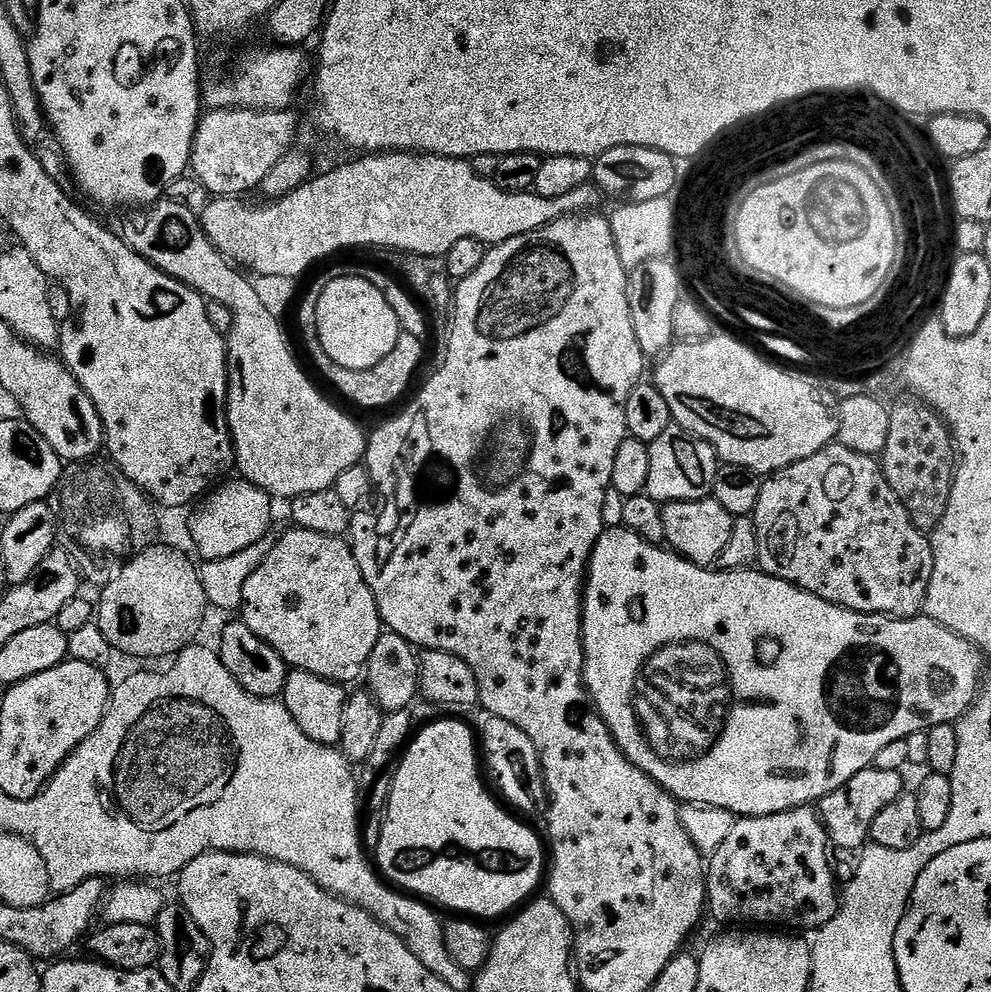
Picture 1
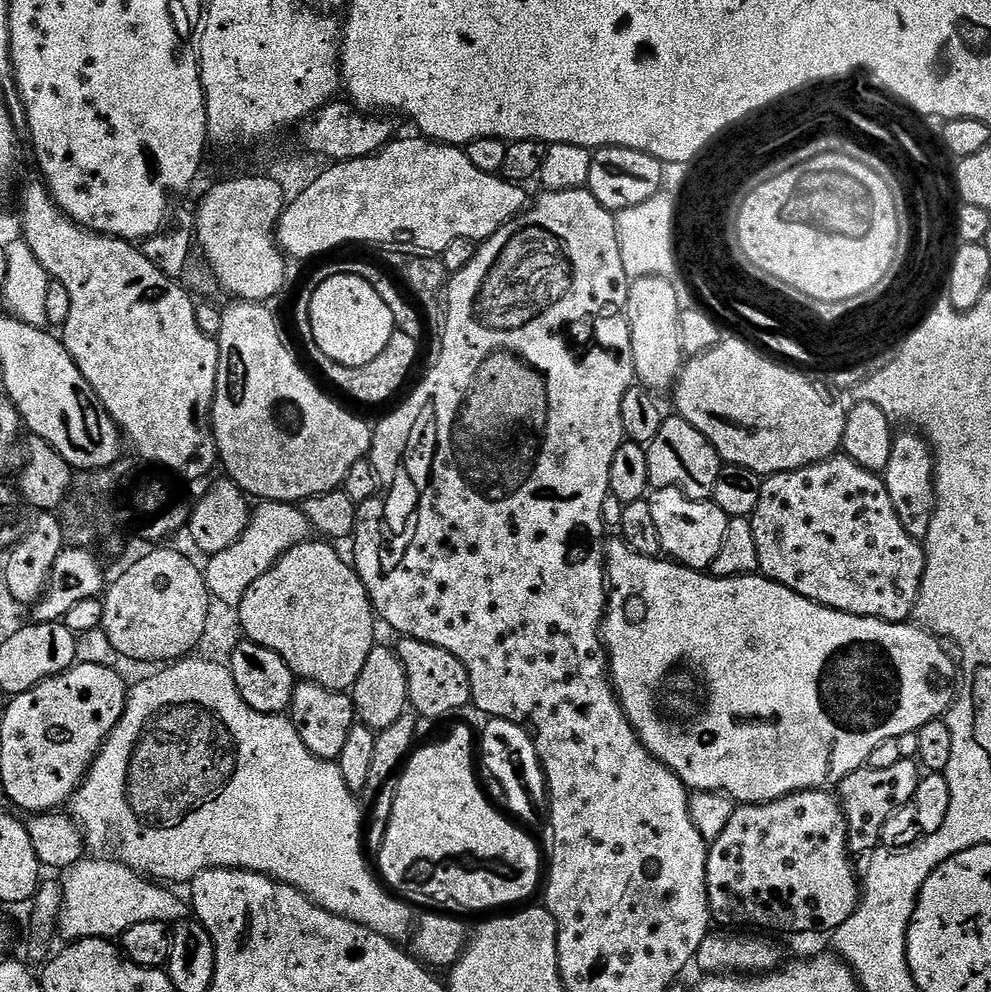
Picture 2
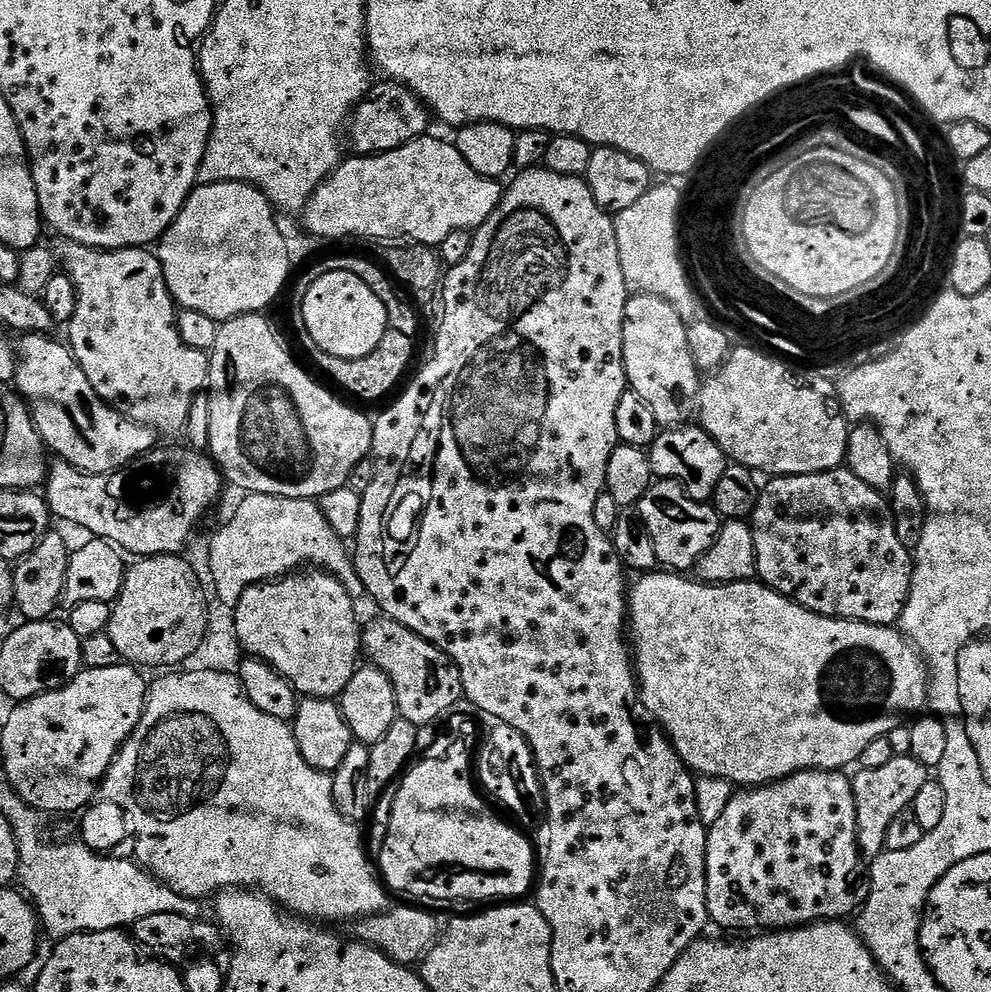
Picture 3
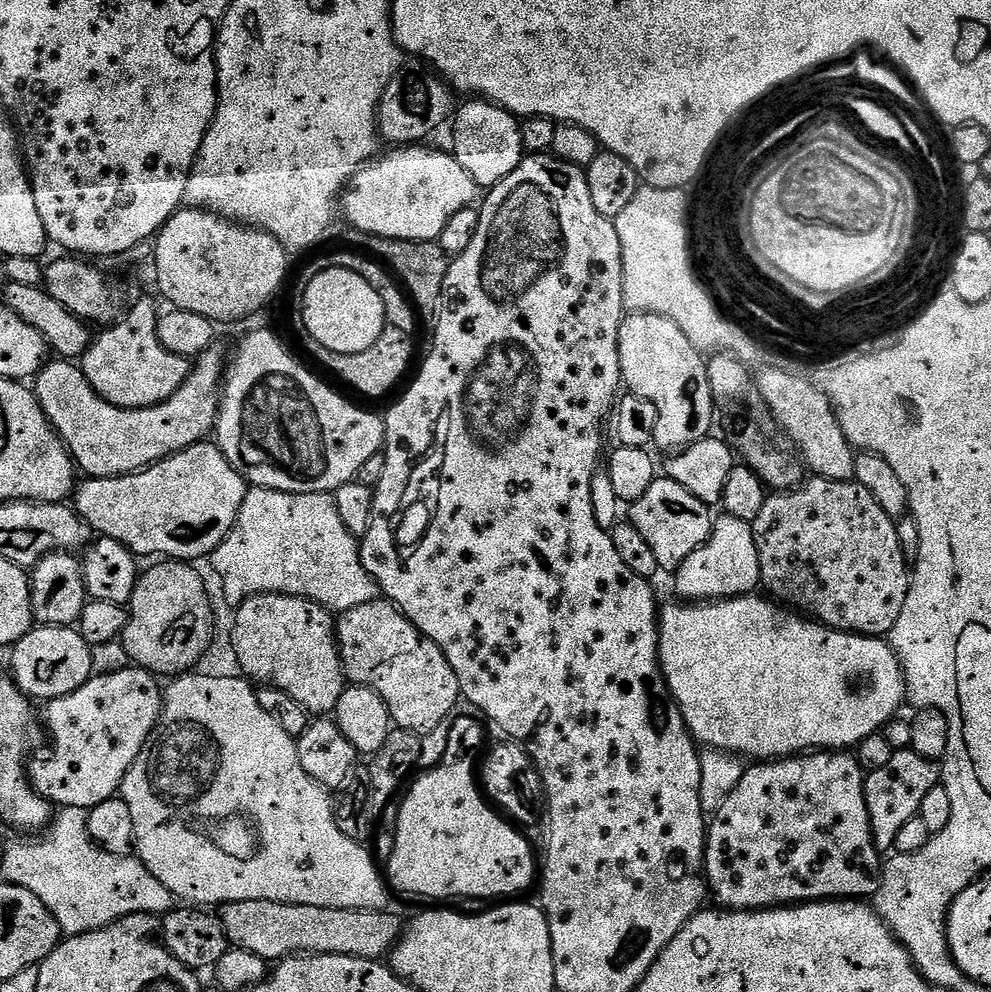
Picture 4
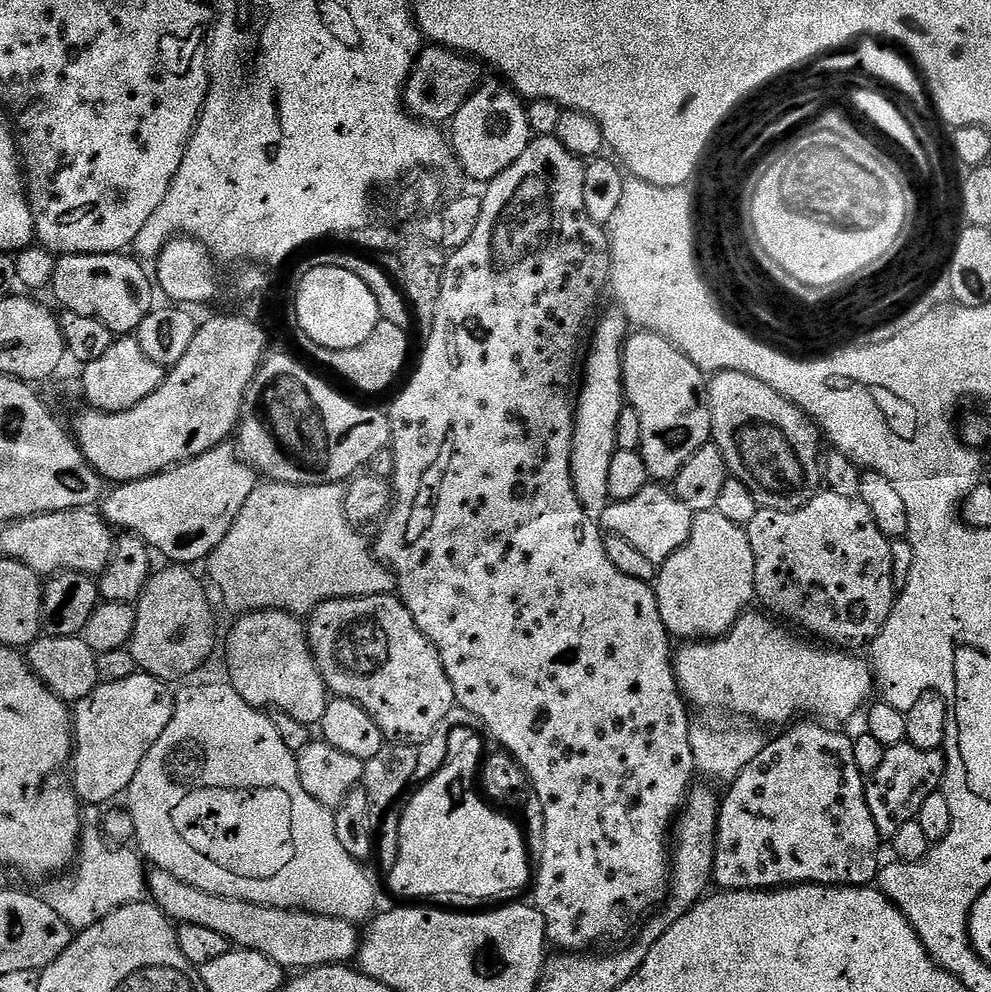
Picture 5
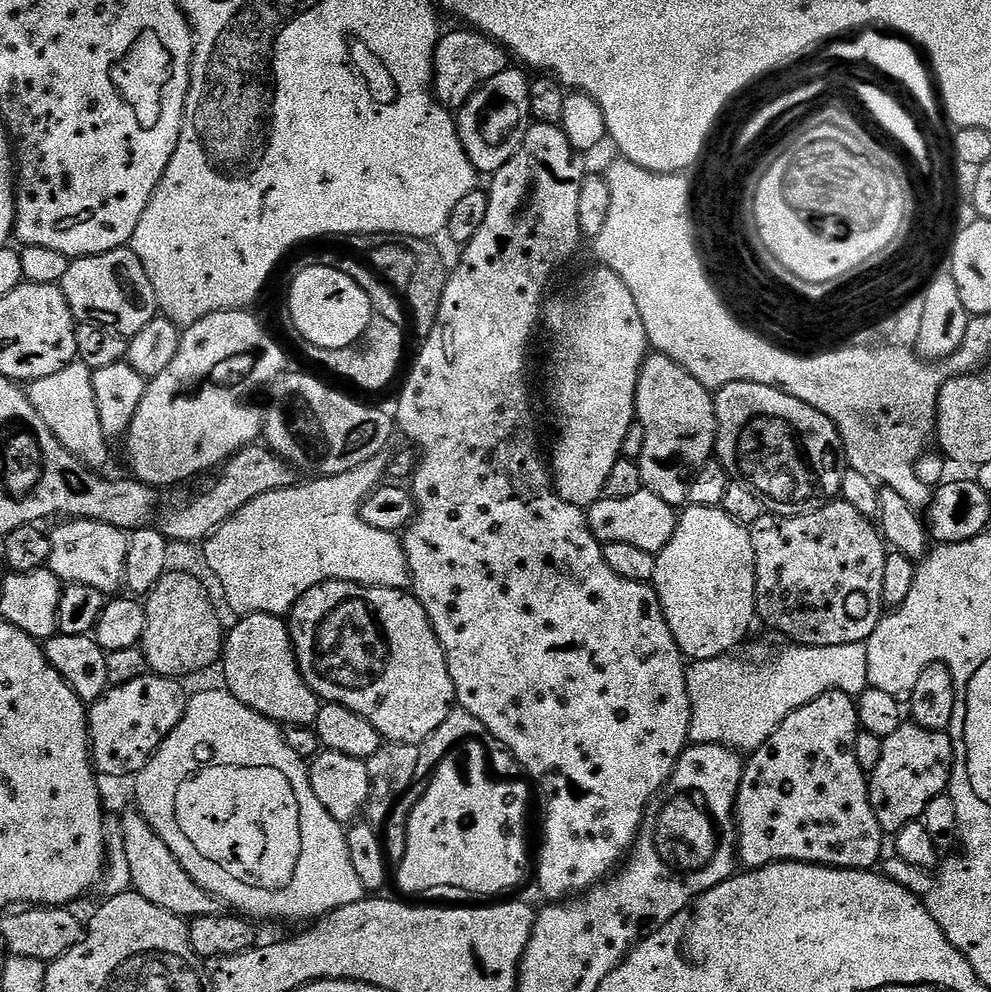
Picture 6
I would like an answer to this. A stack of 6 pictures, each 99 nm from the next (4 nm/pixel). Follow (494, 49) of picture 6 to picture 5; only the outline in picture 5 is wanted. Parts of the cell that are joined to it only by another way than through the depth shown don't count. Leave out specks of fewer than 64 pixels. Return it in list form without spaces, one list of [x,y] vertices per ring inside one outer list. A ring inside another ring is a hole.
[[[428,46],[420,53],[420,57],[416,60],[416,65],[412,67],[412,73],[408,75],[408,82],[404,86],[404,107],[412,113],[418,120],[425,121],[437,126],[451,121],[463,104],[466,103],[468,97],[477,89],[481,83],[480,68],[481,61],[465,56],[462,52],[455,52],[453,48],[445,48],[443,46]]]

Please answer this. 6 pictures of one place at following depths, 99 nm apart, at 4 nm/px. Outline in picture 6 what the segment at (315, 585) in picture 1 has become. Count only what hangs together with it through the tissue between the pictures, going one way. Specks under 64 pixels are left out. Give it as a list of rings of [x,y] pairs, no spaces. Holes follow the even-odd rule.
[[[270,614],[241,616],[235,622],[237,624],[233,628],[227,629],[222,653],[227,691],[267,720],[293,729],[311,729],[320,713],[322,701],[302,678],[287,623]]]

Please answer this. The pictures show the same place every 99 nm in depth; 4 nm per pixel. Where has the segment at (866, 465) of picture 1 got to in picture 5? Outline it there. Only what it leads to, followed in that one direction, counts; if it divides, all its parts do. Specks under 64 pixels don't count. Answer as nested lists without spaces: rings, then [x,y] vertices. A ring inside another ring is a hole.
[[[821,490],[810,502],[806,502],[806,506],[795,508],[793,512],[779,512],[773,508],[760,507],[758,514],[754,514],[754,518],[746,525],[746,531],[754,554],[756,600],[764,603],[769,608],[765,609],[773,617],[779,618],[789,625],[797,624],[798,627],[805,628],[806,631],[813,632],[814,635],[821,636],[824,640],[829,640],[829,642],[824,642],[832,646],[852,646],[848,644],[864,643],[867,645],[875,640],[877,634],[882,630],[886,618],[890,618],[892,605],[895,604],[898,595],[898,585],[894,578],[894,566],[892,565],[892,540],[884,536],[882,530],[878,530],[878,522],[874,522],[874,514],[870,514],[870,506],[866,506],[866,502],[862,502],[854,496],[834,494],[831,490]]]

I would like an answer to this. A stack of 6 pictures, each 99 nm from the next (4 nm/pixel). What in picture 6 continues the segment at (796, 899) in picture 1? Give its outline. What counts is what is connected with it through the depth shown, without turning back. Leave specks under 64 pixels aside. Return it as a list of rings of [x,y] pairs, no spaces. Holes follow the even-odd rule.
[[[827,692],[818,698],[814,698],[814,702],[794,710],[794,714],[790,714],[786,718],[786,722],[782,722],[782,726],[778,726],[778,730],[774,734],[770,734],[767,742],[758,751],[751,753],[747,757],[744,773],[742,774],[742,782],[738,786],[738,794],[736,795],[736,835],[738,837],[736,851],[739,863],[745,869],[765,868],[767,864],[795,862],[798,864],[822,864],[826,868],[872,870],[881,863],[880,855],[884,852],[886,833],[880,829],[878,818],[874,818],[874,810],[870,806],[868,776],[858,766],[858,758],[854,758],[854,742],[858,738],[860,731],[862,729],[860,726],[860,715],[856,709],[856,700],[844,692]]]

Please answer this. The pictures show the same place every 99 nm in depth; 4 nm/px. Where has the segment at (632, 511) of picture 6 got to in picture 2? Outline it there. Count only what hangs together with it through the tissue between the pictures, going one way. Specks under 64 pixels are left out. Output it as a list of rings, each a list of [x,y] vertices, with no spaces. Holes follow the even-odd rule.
[[[677,488],[655,489],[647,502],[654,514],[658,538],[662,538],[663,555],[695,572],[711,569],[714,558],[718,558],[718,550],[722,550],[726,542],[730,517],[711,500],[691,500]]]

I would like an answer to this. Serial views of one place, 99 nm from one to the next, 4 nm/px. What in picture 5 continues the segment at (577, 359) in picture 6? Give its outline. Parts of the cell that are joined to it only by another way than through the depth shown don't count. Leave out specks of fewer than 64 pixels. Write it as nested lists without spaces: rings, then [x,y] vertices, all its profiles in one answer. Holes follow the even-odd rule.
[[[617,314],[598,324],[590,340],[590,351],[582,364],[582,383],[578,388],[576,425],[572,439],[572,481],[578,502],[582,502],[588,515],[593,518],[601,516],[610,503],[610,486],[606,486],[606,478],[610,474],[610,458],[614,458],[618,451],[618,418],[626,406],[624,342],[630,335],[629,321],[623,315]]]

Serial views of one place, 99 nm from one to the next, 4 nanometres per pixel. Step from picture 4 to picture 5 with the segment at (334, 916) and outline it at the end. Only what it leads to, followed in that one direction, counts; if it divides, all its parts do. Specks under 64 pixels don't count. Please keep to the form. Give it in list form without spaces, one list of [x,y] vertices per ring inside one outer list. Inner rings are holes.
[[[152,868],[147,878],[147,895],[151,903],[162,909],[169,920],[177,925],[206,926],[206,930],[222,934],[235,947],[266,954],[266,958],[278,962],[285,970],[322,968],[329,964],[347,965],[357,959],[362,932],[353,921],[222,898],[218,894],[198,890],[161,868]]]

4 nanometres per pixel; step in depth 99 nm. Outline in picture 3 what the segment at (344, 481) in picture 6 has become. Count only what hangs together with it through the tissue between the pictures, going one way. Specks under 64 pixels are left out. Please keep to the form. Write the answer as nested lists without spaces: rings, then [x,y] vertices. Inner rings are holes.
[[[257,492],[245,495],[243,499],[228,524],[213,534],[212,545],[208,548],[212,588],[223,607],[235,608],[238,598],[242,598],[250,586],[278,580],[305,566],[336,576],[353,598],[365,595],[364,583],[356,573],[349,545],[330,530],[330,522],[326,522],[316,500],[282,498]]]

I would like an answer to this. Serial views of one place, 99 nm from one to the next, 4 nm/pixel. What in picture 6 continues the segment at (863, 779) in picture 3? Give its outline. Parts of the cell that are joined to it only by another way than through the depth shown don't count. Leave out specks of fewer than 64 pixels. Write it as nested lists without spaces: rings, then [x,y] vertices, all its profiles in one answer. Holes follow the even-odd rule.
[[[902,722],[883,741],[882,758],[878,758],[878,766],[868,776],[868,797],[880,829],[886,834],[895,834],[907,824],[917,823],[926,806],[949,791],[956,751],[948,732],[926,730],[911,722]]]

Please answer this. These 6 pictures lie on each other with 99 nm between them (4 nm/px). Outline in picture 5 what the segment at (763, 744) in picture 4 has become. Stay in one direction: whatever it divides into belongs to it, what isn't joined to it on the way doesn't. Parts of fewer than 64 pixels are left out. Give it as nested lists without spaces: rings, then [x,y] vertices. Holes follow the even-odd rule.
[[[755,610],[749,611],[740,617],[726,635],[708,638],[703,642],[684,642],[675,649],[676,680],[680,683],[680,691],[684,693],[685,701],[689,705],[725,708],[726,711],[737,712],[740,716],[749,716],[760,724],[788,726],[797,718],[803,717],[800,716],[803,712],[817,712],[820,715],[817,717],[824,722],[848,720],[860,707],[863,709],[873,699],[874,671],[867,659],[859,660],[858,657],[851,656],[848,653],[851,651],[848,650],[815,648],[814,645],[791,636],[787,632],[789,629],[771,615],[763,615],[759,616]]]

